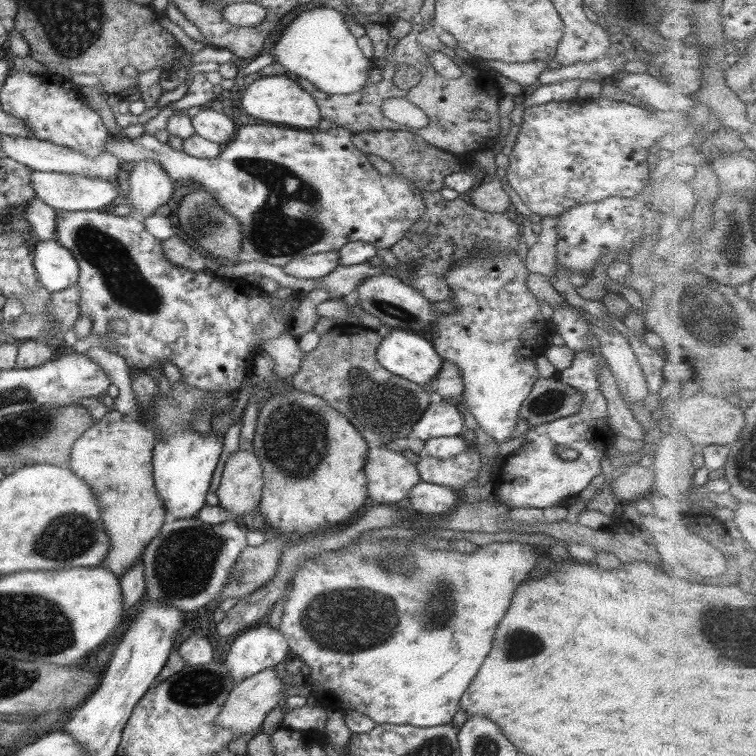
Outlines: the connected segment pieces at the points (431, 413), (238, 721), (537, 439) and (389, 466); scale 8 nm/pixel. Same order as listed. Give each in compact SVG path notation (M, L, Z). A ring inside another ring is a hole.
M434 398L414 423L412 433L424 443L438 437L458 436L462 428L464 417L460 406L453 401Z
M274 667L264 669L250 678L245 678L232 689L228 700L222 707L222 712L218 714L217 718L214 718L214 724L220 728L234 730L237 737L254 733L262 726L268 713L276 708L282 698L285 698L284 685Z
M597 350L575 353L575 359L572 364L557 372L556 376L560 381L572 388L578 390L578 393L584 395L584 402L578 409L578 413L570 416L559 418L549 423L544 423L535 427L529 427L527 434L520 445L519 450L514 450L508 453L503 459L502 464L496 468L492 475L491 482L494 485L498 496L503 500L505 505L510 509L513 508L550 508L557 506L561 500L569 499L578 496L586 488L593 477L598 476L602 472L600 466L601 460L607 456L608 449L611 447L612 438L616 434L611 430L609 423L609 412L607 409L607 401L599 389L597 377L599 355ZM556 445L564 445L568 448L573 448L578 452L579 457L575 460L565 461L564 459L555 458L552 455L552 448Z
M385 446L369 449L364 468L368 496L381 505L409 498L411 490L421 481L416 464Z

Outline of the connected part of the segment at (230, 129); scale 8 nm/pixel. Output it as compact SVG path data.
M202 108L200 113L191 119L191 122L197 136L218 145L230 142L234 134L238 132L234 126L234 120L211 109Z

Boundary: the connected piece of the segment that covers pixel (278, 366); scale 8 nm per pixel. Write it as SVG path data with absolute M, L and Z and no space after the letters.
M287 331L278 338L267 338L262 344L262 350L275 362L274 372L283 380L290 379L298 372L302 357L305 355L300 350L297 339Z

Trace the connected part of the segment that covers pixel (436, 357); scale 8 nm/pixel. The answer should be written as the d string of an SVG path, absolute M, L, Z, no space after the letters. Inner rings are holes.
M391 329L382 337L376 358L388 372L426 389L444 362L430 339L404 329Z

